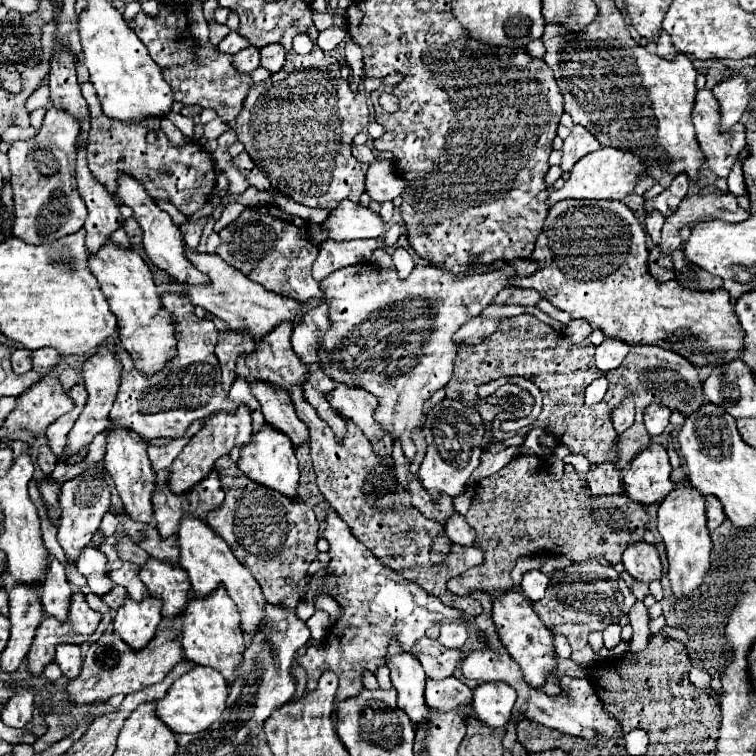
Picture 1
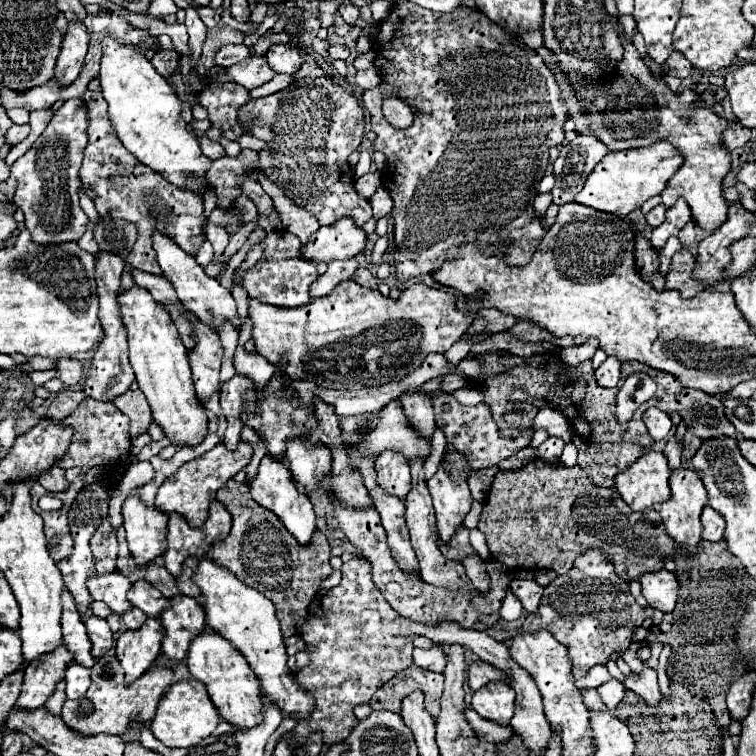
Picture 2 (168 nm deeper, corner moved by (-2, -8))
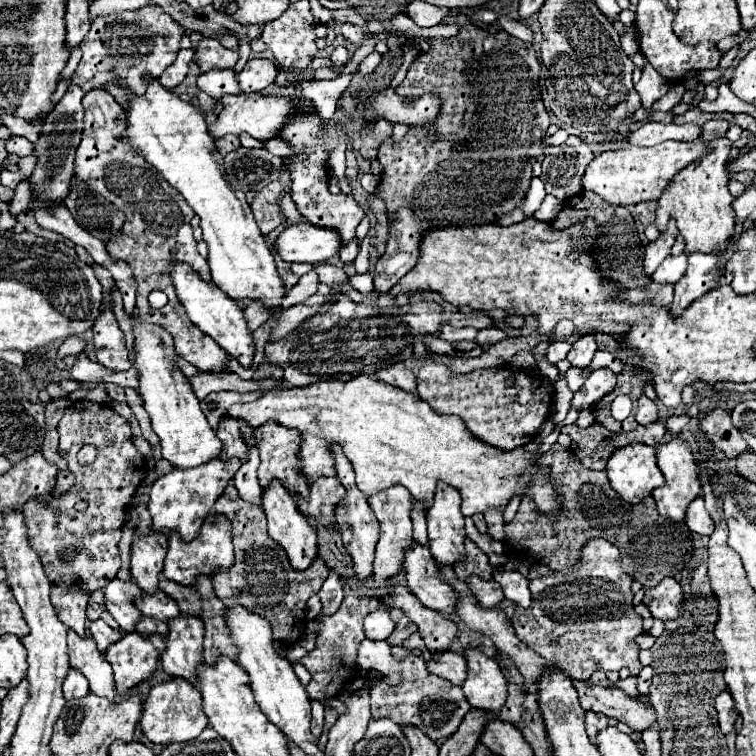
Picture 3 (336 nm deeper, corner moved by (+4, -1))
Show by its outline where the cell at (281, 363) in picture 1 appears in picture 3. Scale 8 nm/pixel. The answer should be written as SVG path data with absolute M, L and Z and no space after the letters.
M267 421L267 425L261 425L253 429L250 437L244 437L247 445L257 445L261 451L261 465L259 465L259 483L261 487L267 487L269 481L275 477L283 483L285 489L297 491L303 497L309 493L309 481L305 481L305 473L299 469L299 447L301 447L301 433L297 429L289 429L283 425L277 425L275 421Z

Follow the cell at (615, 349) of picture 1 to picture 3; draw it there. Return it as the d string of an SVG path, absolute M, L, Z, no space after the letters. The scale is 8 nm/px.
M597 369L587 377L583 387L573 395L571 407L573 409L589 409L603 395L607 395L613 387L615 387L615 373L611 369Z

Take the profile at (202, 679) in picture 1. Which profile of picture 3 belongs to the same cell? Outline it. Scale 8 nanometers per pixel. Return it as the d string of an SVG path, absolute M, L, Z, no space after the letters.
M175 677L167 683L151 687L151 691L143 703L139 727L151 743L159 743L159 745L183 743L183 741L197 737L207 727L207 717L201 707L199 689L191 681L181 679L181 677Z

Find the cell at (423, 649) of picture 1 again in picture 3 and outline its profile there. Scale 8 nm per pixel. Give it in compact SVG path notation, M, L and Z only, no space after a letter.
M427 675L421 681L403 681L397 687L389 685L387 681L379 681L377 685L373 685L373 693L369 693L371 715L391 717L399 725L415 725L423 733L427 733L435 743L443 743L457 731L465 713L471 709L463 695L447 695L451 687L453 685L449 685L449 681L437 675Z

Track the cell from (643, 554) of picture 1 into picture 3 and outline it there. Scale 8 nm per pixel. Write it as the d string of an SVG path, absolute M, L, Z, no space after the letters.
M665 577L653 589L645 589L643 603L649 607L651 615L657 619L677 619L683 601L681 585L673 577Z

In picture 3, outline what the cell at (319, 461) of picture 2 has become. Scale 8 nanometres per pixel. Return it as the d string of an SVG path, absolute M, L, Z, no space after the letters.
M319 477L317 481L313 481L309 485L309 497L297 497L297 493L291 493L299 511L305 513L307 517L315 517L319 519L321 525L331 527L335 525L335 517L333 517L333 509L335 505L341 501L341 497L345 495L345 487L341 485L341 481L337 481L337 477Z

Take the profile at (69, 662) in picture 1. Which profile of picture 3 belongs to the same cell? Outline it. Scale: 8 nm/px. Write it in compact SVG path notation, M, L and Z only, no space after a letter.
M69 669L63 681L63 693L65 693L65 699L85 697L89 693L89 683L85 681L85 675L77 673L77 669Z

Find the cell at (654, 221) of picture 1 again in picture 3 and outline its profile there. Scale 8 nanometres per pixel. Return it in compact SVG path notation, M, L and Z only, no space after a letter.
M679 253L679 255L669 255L665 257L665 261L657 267L657 273L653 273L653 281L657 283L677 283L681 279L681 275L687 269L687 253Z

